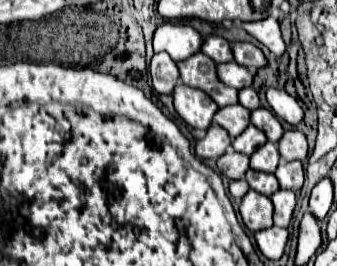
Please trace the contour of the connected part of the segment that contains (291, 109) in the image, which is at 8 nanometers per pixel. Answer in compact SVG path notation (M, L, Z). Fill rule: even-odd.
M267 88L265 98L267 98L269 106L273 108L273 112L275 112L281 120L289 122L291 126L297 126L297 124L303 120L303 110L301 110L301 106L299 106L297 100L295 100L293 96L289 96L285 90L281 90L281 88Z

